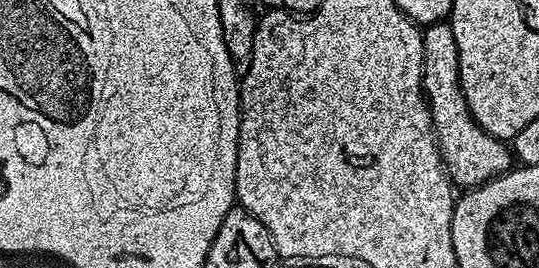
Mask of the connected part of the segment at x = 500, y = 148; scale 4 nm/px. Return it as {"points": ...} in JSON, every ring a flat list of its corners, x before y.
{"points":[[449,22,431,23,422,31,422,94,426,96,426,105,430,109,442,166,455,188,479,187,481,183,511,170,511,148,503,140,484,133,468,109,468,101,458,80,456,33,452,33]]}

